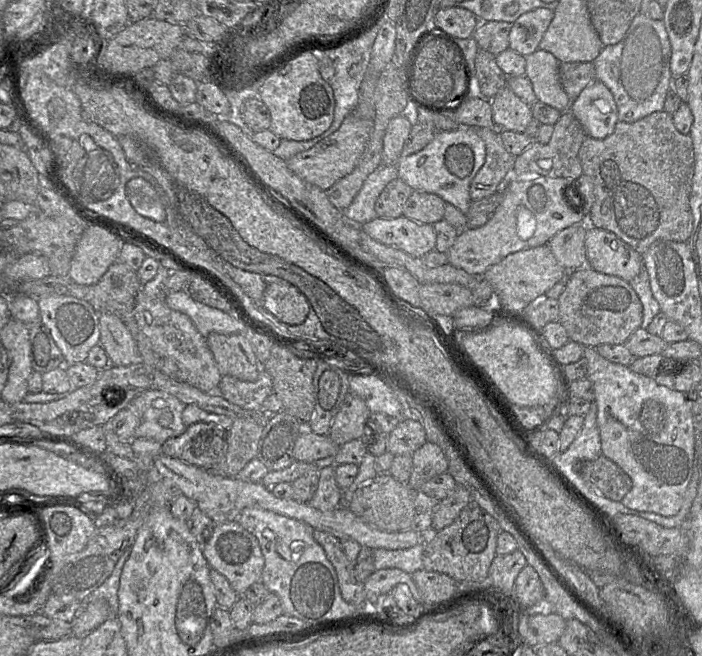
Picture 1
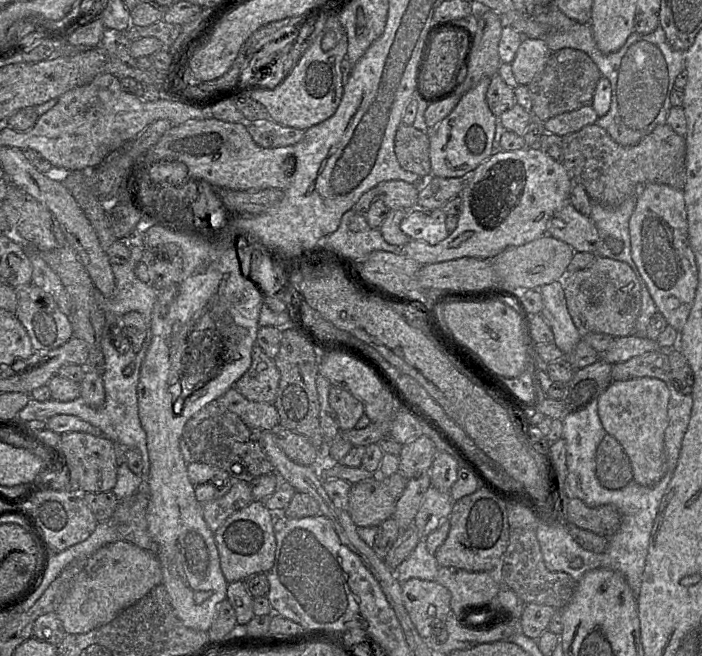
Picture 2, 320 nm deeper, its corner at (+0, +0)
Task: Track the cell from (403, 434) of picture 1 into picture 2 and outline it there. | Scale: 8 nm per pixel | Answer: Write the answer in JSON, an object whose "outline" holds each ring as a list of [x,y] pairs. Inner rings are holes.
{"outline":[[[429,436],[414,438],[402,446],[398,473],[408,480],[427,473],[436,453],[437,447]]]}

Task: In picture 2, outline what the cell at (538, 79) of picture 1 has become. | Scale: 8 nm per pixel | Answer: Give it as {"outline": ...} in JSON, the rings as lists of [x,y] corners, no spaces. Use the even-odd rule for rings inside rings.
{"outline":[[[522,39],[511,63],[513,76],[521,86],[527,86],[543,69],[551,54],[543,39]]]}

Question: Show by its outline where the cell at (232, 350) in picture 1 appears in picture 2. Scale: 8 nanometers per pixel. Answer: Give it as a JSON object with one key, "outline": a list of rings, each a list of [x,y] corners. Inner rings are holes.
{"outline":[[[253,345],[250,349],[250,367],[233,387],[250,401],[273,404],[279,379],[274,359]]]}

